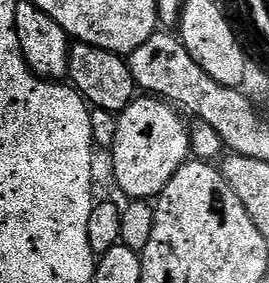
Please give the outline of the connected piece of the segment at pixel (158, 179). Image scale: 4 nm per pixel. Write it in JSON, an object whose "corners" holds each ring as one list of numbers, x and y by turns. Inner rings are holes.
{"corners":[[141,95,121,112,117,119,115,143,111,150,113,156,113,177,117,185,126,193,126,198,135,201,149,201,160,197,163,187,171,183,171,175,179,171,191,157,189,125,186,118,170,102,162,101,152,95]]}

